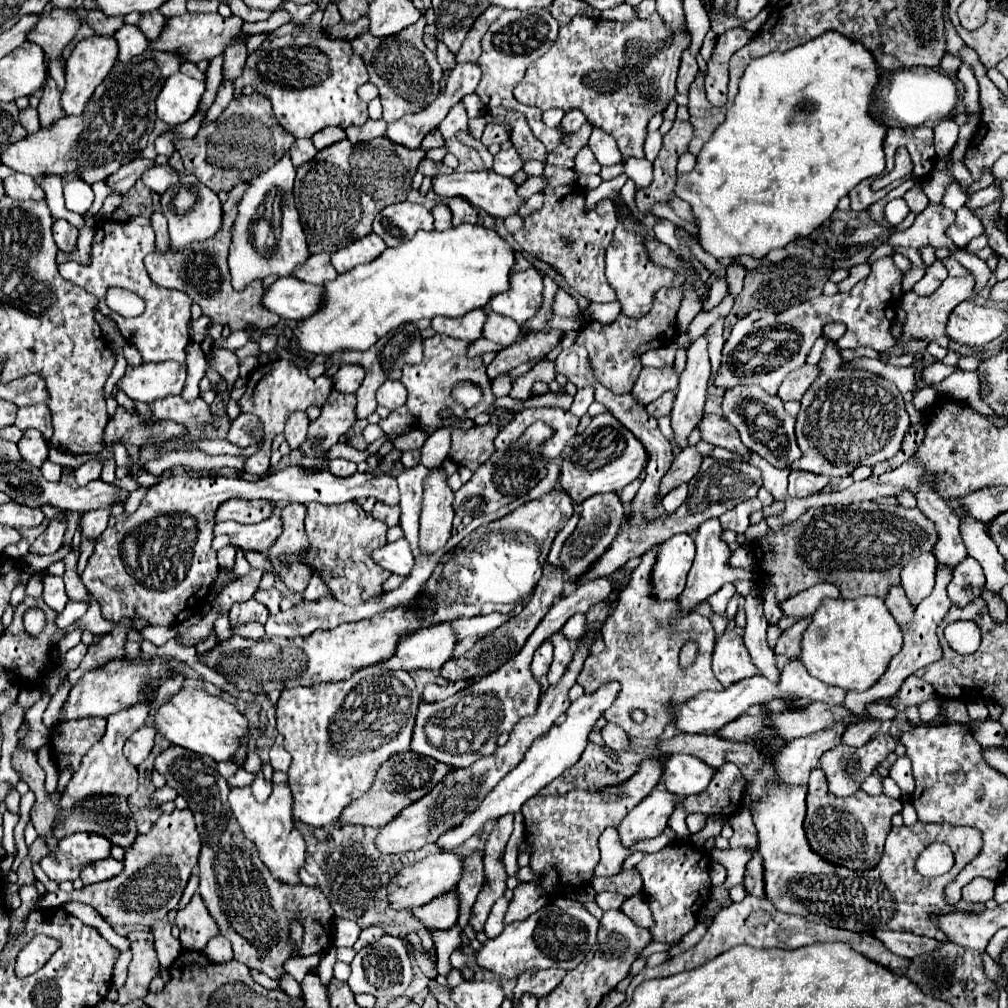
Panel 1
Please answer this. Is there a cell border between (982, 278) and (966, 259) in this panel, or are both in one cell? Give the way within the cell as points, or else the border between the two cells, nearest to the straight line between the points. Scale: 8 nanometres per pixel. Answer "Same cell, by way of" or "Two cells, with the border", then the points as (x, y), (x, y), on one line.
Same cell, by way of (977, 267)

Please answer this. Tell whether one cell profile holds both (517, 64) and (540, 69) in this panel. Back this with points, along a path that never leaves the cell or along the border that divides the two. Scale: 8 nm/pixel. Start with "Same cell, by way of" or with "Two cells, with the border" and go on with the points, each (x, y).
Two cells, with the border (542, 111), (536, 106), (521, 104), (513, 96), (513, 90), (523, 79), (527, 68), (553, 46), (559, 33), (560, 25)

